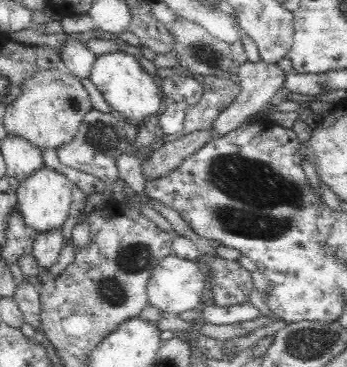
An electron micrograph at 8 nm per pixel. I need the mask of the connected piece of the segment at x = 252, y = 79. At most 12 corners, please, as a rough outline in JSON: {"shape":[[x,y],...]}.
{"shape":[[275,63],[240,64],[240,94],[214,121],[215,136],[265,109],[282,88]]}

